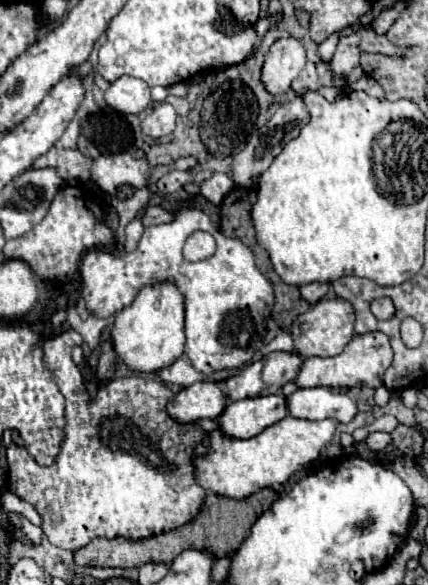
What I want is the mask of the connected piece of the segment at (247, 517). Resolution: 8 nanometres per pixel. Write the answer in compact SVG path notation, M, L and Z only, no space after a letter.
M263 488L263 490L259 490L253 496L243 498L243 500L233 500L233 498L209 494L203 510L199 512L199 516L193 522L189 522L177 530L165 532L161 536L151 536L145 540L125 540L125 538L91 540L85 548L75 552L75 564L95 566L95 568L139 568L147 562L163 562L165 566L169 566L183 550L189 550L189 548L209 552L215 560L229 558L237 552L239 544L249 536L255 520L265 510L269 510L277 498L279 498L279 494L273 488Z

